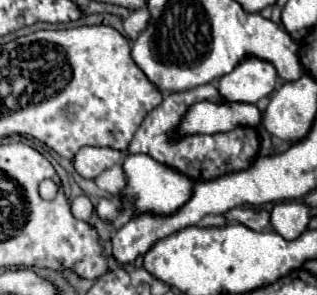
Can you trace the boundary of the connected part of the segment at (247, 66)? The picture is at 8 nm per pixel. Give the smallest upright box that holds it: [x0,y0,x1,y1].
[219,57,277,103]

